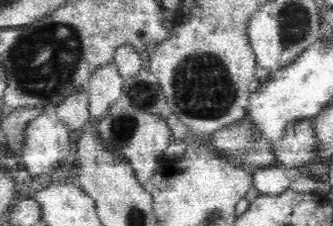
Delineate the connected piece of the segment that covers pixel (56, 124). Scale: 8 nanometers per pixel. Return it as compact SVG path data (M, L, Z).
M54 112L33 118L25 128L20 150L22 164L32 177L58 171L60 162L70 154L70 132Z

